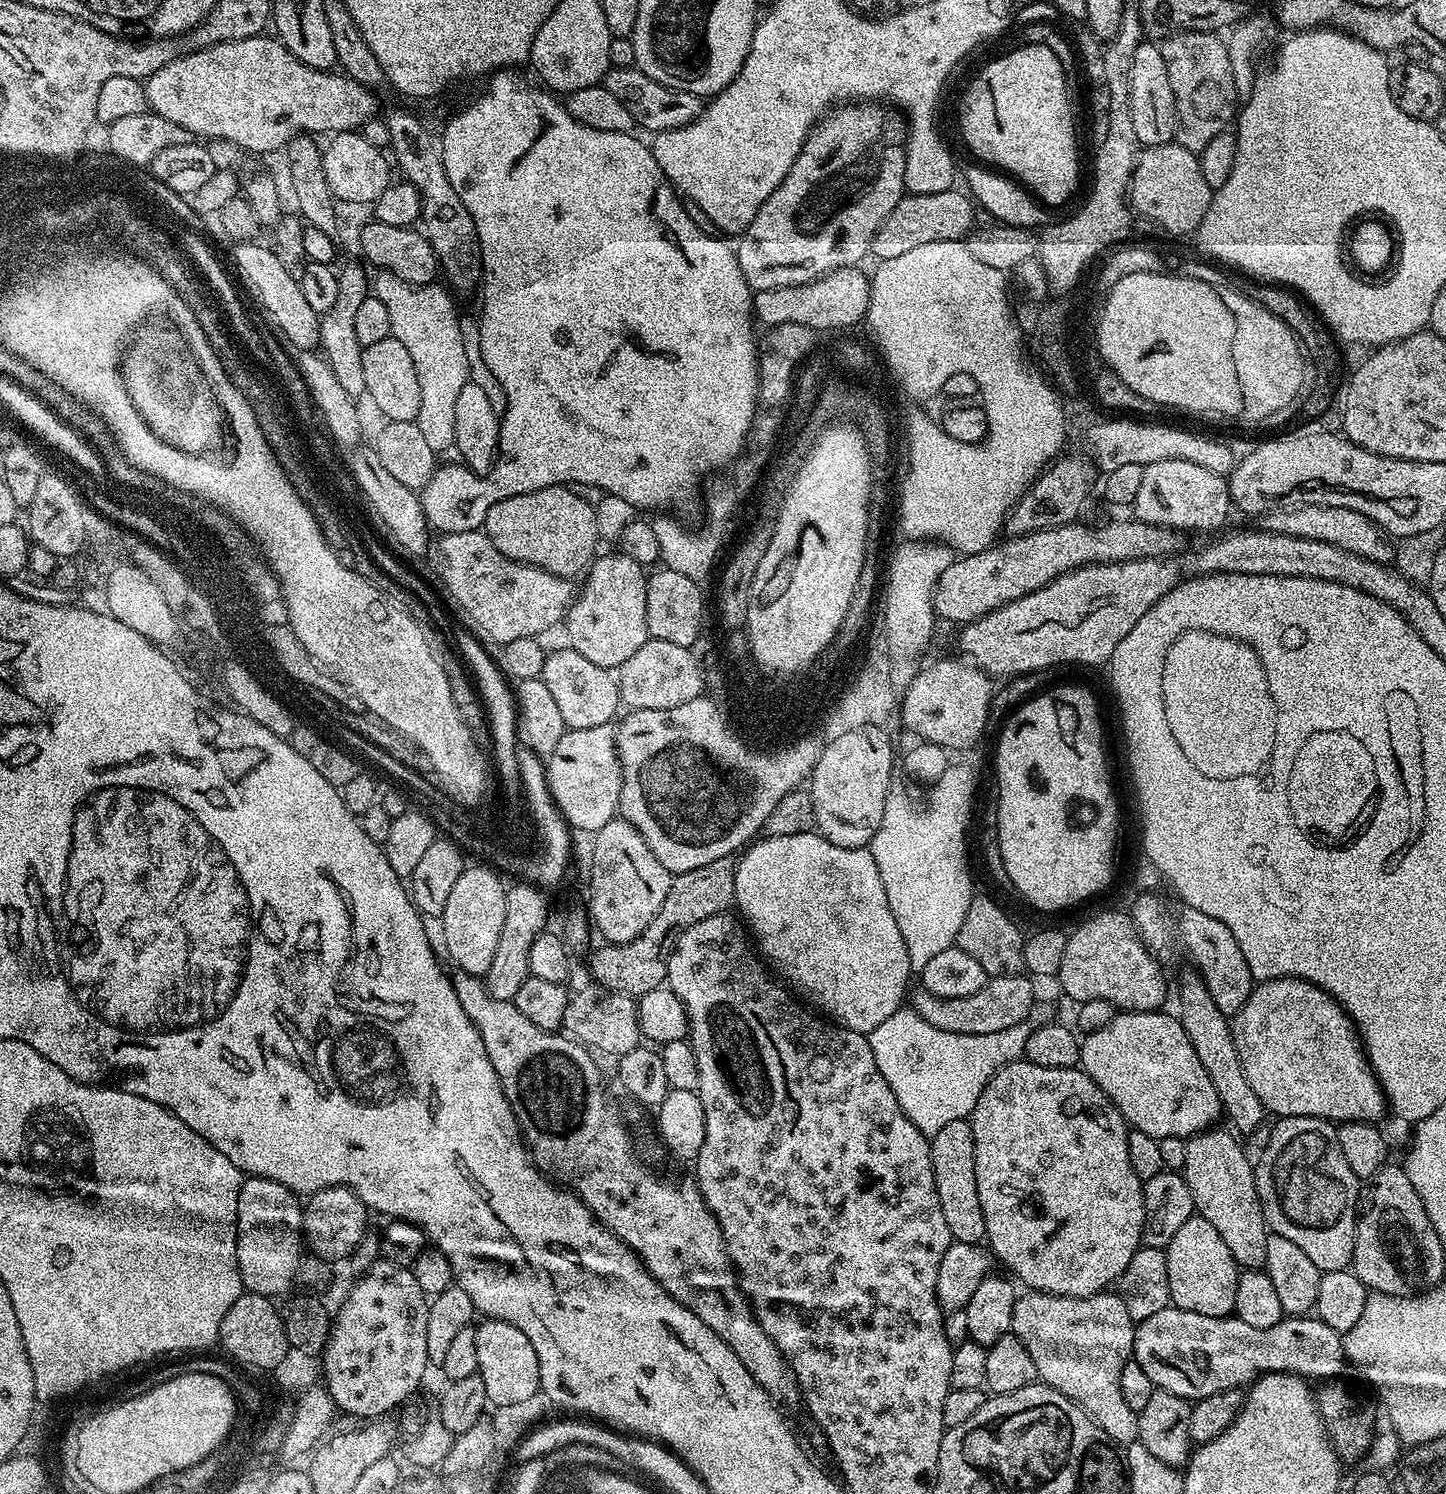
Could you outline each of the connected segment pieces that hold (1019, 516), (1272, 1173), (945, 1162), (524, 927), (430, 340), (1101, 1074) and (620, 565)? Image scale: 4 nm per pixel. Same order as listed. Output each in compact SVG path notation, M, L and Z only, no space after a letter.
M1087 455L1068 456L1057 459L1055 463L1044 469L1032 482L1032 487L1021 496L1020 501L1008 513L1003 531L1009 537L1025 536L1038 530L1057 528L1063 524L1071 524L1084 508L1088 495L1092 492L1092 483L1098 480L1098 472L1093 461Z
M1281 1116L1275 1123L1264 1144L1260 1161L1257 1159L1254 1164L1256 1193L1264 1211L1264 1223L1275 1235L1290 1238L1290 1242L1299 1246L1306 1253L1306 1258L1320 1268L1321 1273L1345 1271L1351 1265L1354 1254L1362 1184L1356 1179L1354 1170L1350 1170L1346 1154L1342 1154L1337 1125L1331 1120L1319 1120L1313 1116Z
M955 1120L942 1126L938 1134L930 1138L934 1186L938 1190L938 1202L950 1226L950 1234L957 1244L980 1244L986 1237L986 1217L982 1214L982 1202L978 1202L978 1178L974 1170L974 1130L968 1120Z
M516 882L506 891L506 919L502 921L502 934L498 937L498 950L494 950L494 962L490 962L485 983L494 998L513 1001L522 982L530 974L530 950L534 938L549 927L548 896L531 882Z
M380 270L375 275L370 284L371 291L390 314L392 337L406 346L410 358L414 358L414 370L418 370L422 406L418 406L416 425L430 448L444 454L448 447L451 449L455 445L455 406L458 394L470 381L468 348L464 345L464 332L456 317L453 293L440 282L417 286L398 278L393 272Z
M1164 1010L1154 1012L1121 1011L1110 1022L1106 1022L1106 1026L1102 1026L1102 1030L1094 1030L1087 1033L1080 1042L1079 1067L1082 1071L1110 1097L1112 1105L1124 1115L1124 1119L1128 1121L1129 1125L1135 1131L1142 1134L1150 1134L1159 1141L1166 1138L1191 1138L1197 1136L1199 1132L1207 1132L1209 1128L1213 1127L1219 1121L1216 1119L1221 1119L1222 1116L1218 1090L1214 1090L1214 1082L1210 1082L1210 1074L1206 1074L1202 1061L1198 1058L1198 1053L1194 1051L1194 1042L1190 1042L1190 1038L1186 1034L1184 1027L1180 1024L1179 1019L1175 1015L1167 1016L1166 1013L1167 1011Z
M615 551L593 559L583 577L584 589L581 592L579 589L566 617L567 643L571 648L590 658L594 666L609 670L619 669L626 658L631 658L650 639L646 626L648 576L645 565L634 562L634 558L624 555L623 551Z

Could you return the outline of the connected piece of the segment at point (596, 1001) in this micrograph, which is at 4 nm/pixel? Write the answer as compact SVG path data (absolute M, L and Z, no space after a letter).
M595 991L571 997L570 1003L566 1006L563 1031L579 1040L585 1048L595 1050L597 1053L605 1052L612 1058L619 1058L622 1054L641 1047L642 1037L638 1026L637 1001L626 993Z

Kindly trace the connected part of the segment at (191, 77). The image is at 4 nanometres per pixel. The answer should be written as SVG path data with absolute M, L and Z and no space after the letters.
M261 34L250 38L242 38L241 40L223 40L220 44L211 44L209 48L185 51L176 59L171 60L166 66L162 66L162 70L158 70L153 76L148 77L144 84L144 99L147 107L162 118L170 118L170 122L178 122L178 126L182 126L187 132L192 133L193 137L204 138L200 136L206 136L205 138L209 141L225 139L226 142L236 143L238 147L248 154L261 154L270 150L277 150L278 147L287 145L289 140L292 140L293 137L300 133L317 134L316 132L328 132L327 134L335 134L338 132L355 132L362 129L368 120L377 115L377 93L373 89L352 80L339 71L311 68L302 62L298 62L298 58L294 58L294 54L290 54L290 50L286 50L286 46L281 44L279 39L269 36L268 34Z

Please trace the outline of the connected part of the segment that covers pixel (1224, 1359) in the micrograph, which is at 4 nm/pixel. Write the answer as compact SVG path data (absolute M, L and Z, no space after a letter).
M1169 1306L1158 1310L1158 1314L1150 1314L1150 1318L1139 1321L1135 1330L1132 1356L1138 1366L1146 1370L1150 1382L1159 1391L1178 1394L1178 1398L1189 1402L1210 1398L1210 1394L1218 1394L1231 1388L1243 1389L1267 1372L1291 1372L1294 1376L1303 1376L1312 1382L1328 1382L1339 1377L1336 1375L1343 1370L1344 1364L1346 1368L1341 1333L1330 1330L1326 1322L1308 1314L1286 1318L1278 1322L1278 1326L1270 1326L1270 1330L1257 1330L1255 1326L1249 1326L1232 1314L1207 1316Z

